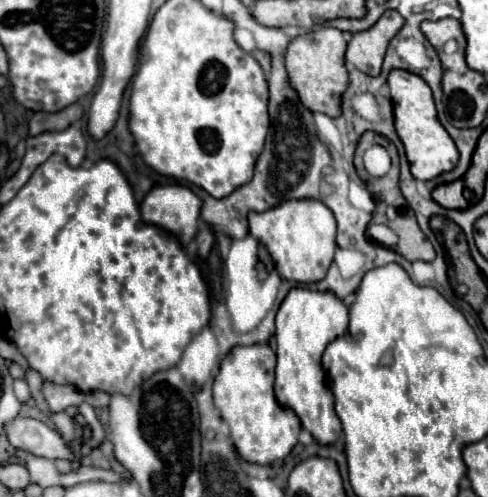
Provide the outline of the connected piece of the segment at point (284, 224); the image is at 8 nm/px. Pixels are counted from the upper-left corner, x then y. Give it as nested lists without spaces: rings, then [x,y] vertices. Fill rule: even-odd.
[[[316,199],[280,203],[280,207],[272,207],[272,211],[260,215],[252,213],[248,221],[250,235],[264,243],[282,279],[294,283],[316,283],[326,277],[336,251],[336,221],[324,203]]]

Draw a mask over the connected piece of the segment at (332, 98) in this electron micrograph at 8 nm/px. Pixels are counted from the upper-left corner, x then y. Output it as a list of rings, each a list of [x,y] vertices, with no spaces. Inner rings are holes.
[[[316,27],[310,33],[296,35],[284,53],[288,85],[298,91],[302,105],[310,111],[320,111],[330,117],[340,115],[340,97],[348,87],[348,71],[344,67],[346,39],[340,29]]]

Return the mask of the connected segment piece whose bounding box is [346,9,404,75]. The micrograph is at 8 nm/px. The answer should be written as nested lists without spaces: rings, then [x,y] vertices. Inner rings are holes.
[[[384,11],[384,15],[370,29],[352,35],[346,47],[346,61],[366,75],[380,75],[386,47],[402,25],[404,17],[398,11]]]

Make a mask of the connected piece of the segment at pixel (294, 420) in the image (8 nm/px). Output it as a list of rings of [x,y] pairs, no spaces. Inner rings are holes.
[[[268,345],[234,347],[220,363],[220,373],[214,379],[214,405],[230,427],[230,437],[238,455],[248,463],[270,465],[284,459],[296,445],[302,431],[300,419],[286,407],[280,407],[274,397],[276,355]]]

